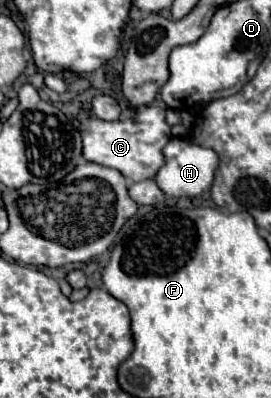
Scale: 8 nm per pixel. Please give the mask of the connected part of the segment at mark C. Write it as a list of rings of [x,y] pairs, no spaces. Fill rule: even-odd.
[[[157,106],[139,108],[133,118],[123,122],[121,120],[105,122],[81,112],[79,122],[81,122],[81,138],[83,138],[83,156],[89,162],[115,168],[131,182],[155,178],[159,168],[163,168],[165,164],[163,148],[171,140],[171,126],[165,122],[163,108]]]

